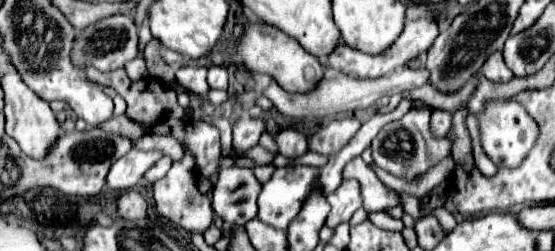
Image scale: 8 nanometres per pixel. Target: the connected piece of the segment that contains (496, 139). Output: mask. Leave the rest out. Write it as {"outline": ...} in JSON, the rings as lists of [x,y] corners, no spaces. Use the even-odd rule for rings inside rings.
{"outline":[[[508,99],[488,101],[484,111],[478,115],[478,123],[482,133],[482,147],[498,167],[518,167],[538,137],[538,125],[530,119],[526,109]]]}

